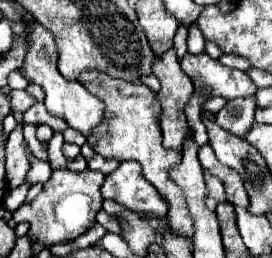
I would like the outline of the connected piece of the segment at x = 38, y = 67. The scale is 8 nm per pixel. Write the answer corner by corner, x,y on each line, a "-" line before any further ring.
29,26
27,28
27,36
29,36
29,50
25,54
25,62
19,68
19,72
29,78
29,82
35,82
39,86
45,88
45,106
51,114
67,120
67,124
73,130
79,130
81,134
87,136
87,142
93,146
95,144
95,136
91,136
91,130
101,122
103,118
103,102
93,96
81,82
67,82
59,70
57,70
57,48
55,48
55,40
53,34
47,34
47,30
43,30
43,26

